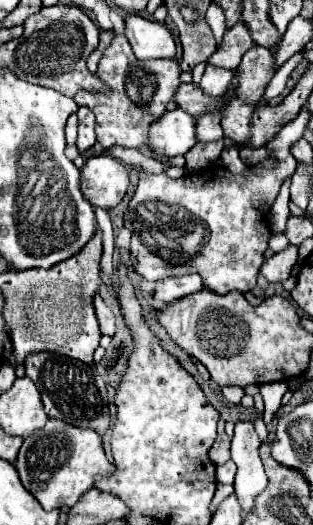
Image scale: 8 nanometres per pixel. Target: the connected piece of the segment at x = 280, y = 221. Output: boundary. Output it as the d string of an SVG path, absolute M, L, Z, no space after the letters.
M291 177L287 178L279 191L279 194L270 208L271 229L274 233L283 233L286 229L286 223L290 216L288 207L290 201Z

